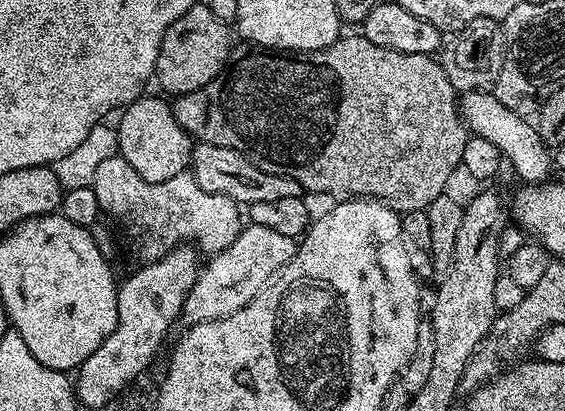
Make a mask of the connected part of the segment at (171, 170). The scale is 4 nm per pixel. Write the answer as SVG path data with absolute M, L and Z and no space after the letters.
M150 93L134 99L122 108L117 122L119 154L150 183L169 181L169 177L184 174L191 161L193 140L177 121L172 104L163 99L154 99Z

